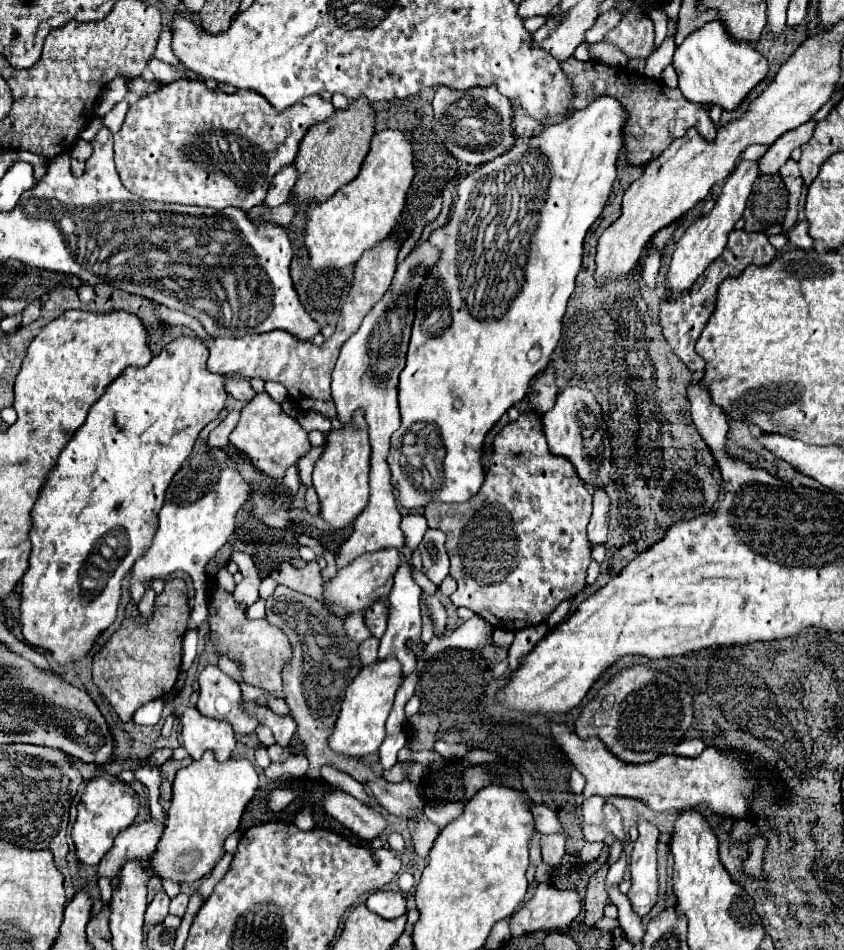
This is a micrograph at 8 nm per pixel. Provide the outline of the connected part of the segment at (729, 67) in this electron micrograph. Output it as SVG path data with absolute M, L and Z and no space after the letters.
M711 21L699 31L691 33L675 49L673 67L679 77L679 89L691 103L717 105L723 111L737 111L743 99L769 73L767 59L761 53L757 53L749 43L725 37L721 21Z

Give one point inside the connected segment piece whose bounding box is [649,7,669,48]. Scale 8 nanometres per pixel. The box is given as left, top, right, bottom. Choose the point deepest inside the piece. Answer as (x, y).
(659, 17)

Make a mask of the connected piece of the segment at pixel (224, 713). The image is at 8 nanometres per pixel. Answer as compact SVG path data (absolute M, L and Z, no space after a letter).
M205 667L199 675L199 687L197 709L201 715L231 723L239 735L249 735L255 731L259 721L253 713L245 713L245 709L241 709L239 683L235 683L219 667Z

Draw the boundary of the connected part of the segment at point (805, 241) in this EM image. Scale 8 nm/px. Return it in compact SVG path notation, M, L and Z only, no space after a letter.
M801 221L801 223L797 223L791 231L789 231L789 241L793 243L793 245L799 245L801 249L813 249L813 245L815 245L815 241L813 241L813 237L809 235L809 223L807 221Z

